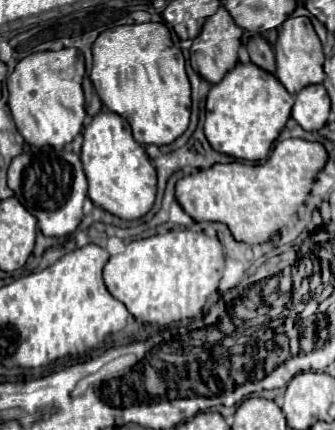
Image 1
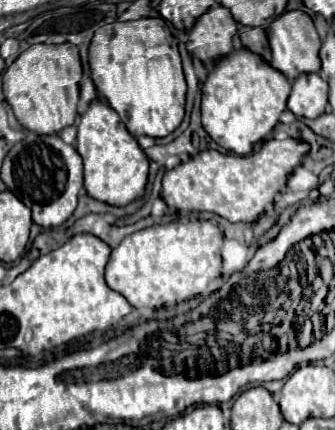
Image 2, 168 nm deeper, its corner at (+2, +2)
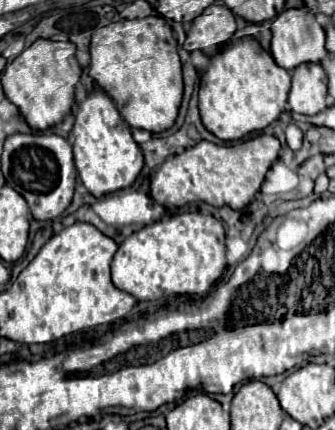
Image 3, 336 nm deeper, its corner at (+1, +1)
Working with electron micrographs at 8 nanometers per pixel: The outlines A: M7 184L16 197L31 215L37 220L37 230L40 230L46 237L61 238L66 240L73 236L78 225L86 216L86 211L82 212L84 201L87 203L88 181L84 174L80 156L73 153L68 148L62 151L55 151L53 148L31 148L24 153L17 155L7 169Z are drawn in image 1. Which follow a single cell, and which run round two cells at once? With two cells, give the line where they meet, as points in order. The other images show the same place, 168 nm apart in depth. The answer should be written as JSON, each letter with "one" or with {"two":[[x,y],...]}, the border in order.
{"A":"one"}

